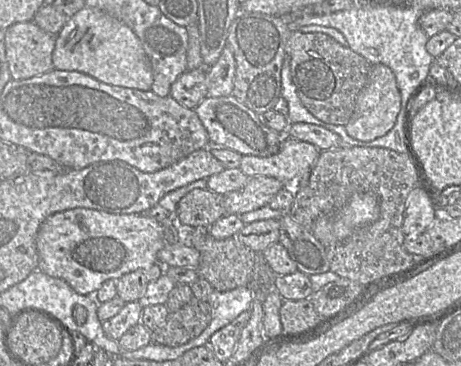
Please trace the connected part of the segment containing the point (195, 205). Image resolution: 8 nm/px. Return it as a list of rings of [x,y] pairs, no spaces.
[[[206,188],[194,189],[183,196],[174,219],[181,226],[208,228],[225,215],[224,196]]]

